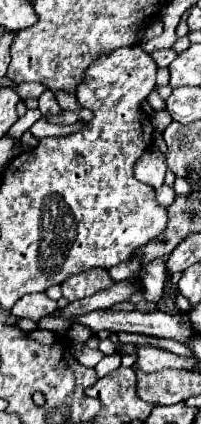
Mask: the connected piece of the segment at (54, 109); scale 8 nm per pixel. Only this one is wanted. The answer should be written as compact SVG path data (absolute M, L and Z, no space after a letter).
M48 89L40 95L38 103L40 103L40 107L38 107L38 109L42 111L42 115L56 115L56 113L60 113L58 103L56 103L56 99L54 99L52 91L48 91Z

